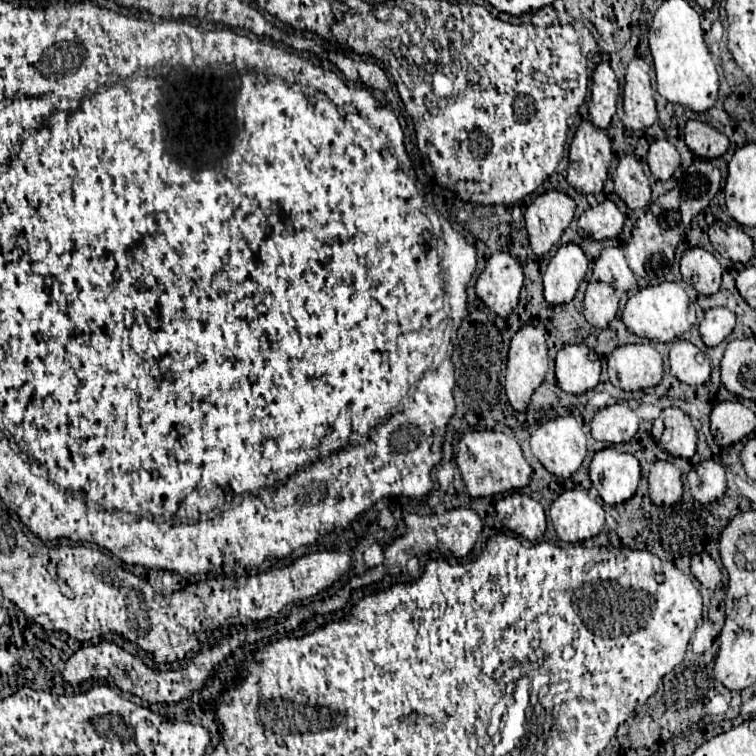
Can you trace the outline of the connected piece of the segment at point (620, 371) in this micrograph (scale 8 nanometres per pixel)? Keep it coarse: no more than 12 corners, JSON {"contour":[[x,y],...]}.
{"contour":[[650,344],[618,346],[608,358],[616,388],[662,382],[662,356]]}

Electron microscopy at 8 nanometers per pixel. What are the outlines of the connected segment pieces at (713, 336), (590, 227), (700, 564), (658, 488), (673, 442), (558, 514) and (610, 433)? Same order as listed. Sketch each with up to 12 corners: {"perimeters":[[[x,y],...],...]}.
{"perimeters":[[[712,308],[700,324],[706,346],[722,344],[736,326],[728,308]],[[604,200],[578,218],[592,240],[618,238],[624,214]],[[706,552],[692,556],[692,574],[702,586],[714,590],[722,572]],[[670,462],[650,468],[656,506],[682,500],[682,474]],[[680,408],[654,420],[654,442],[678,458],[696,454],[698,434]],[[566,490],[550,520],[562,542],[604,528],[604,508],[586,490]],[[626,404],[598,410],[592,436],[624,444],[638,432]]]}

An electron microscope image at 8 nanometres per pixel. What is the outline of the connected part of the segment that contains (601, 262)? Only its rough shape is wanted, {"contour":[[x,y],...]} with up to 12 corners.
{"contour":[[604,248],[594,264],[594,280],[628,292],[636,276],[622,248]]}

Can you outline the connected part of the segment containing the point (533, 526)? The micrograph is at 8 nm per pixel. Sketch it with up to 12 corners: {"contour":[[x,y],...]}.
{"contour":[[512,494],[496,516],[516,536],[538,540],[546,516],[534,498]]}

